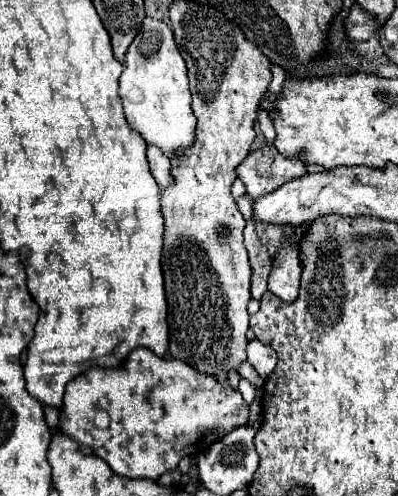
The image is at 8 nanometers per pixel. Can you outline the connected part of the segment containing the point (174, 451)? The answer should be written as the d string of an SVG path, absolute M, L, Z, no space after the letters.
M137 347L121 365L93 365L67 383L59 427L79 445L91 447L117 475L159 479L185 455L203 453L229 431L245 425L247 417L249 405L229 381L219 383L179 359L159 359L153 351Z

